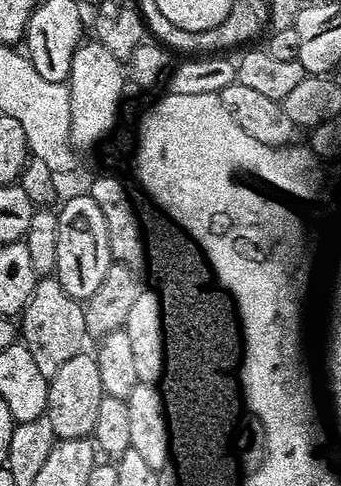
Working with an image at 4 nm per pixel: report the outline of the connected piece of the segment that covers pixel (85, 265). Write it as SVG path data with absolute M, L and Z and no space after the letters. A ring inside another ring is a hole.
M87 195L69 197L56 210L55 227L55 263L53 273L63 291L76 301L84 303L98 290L103 275L111 264L107 229L103 224L103 215L95 204L95 199Z

